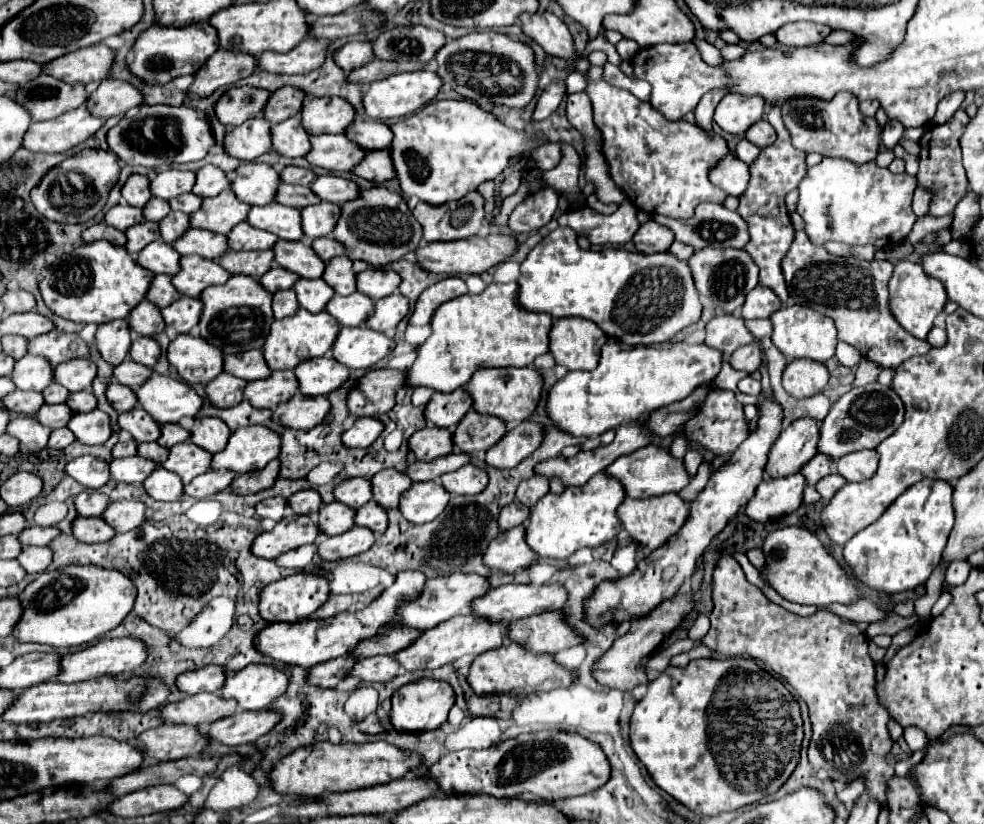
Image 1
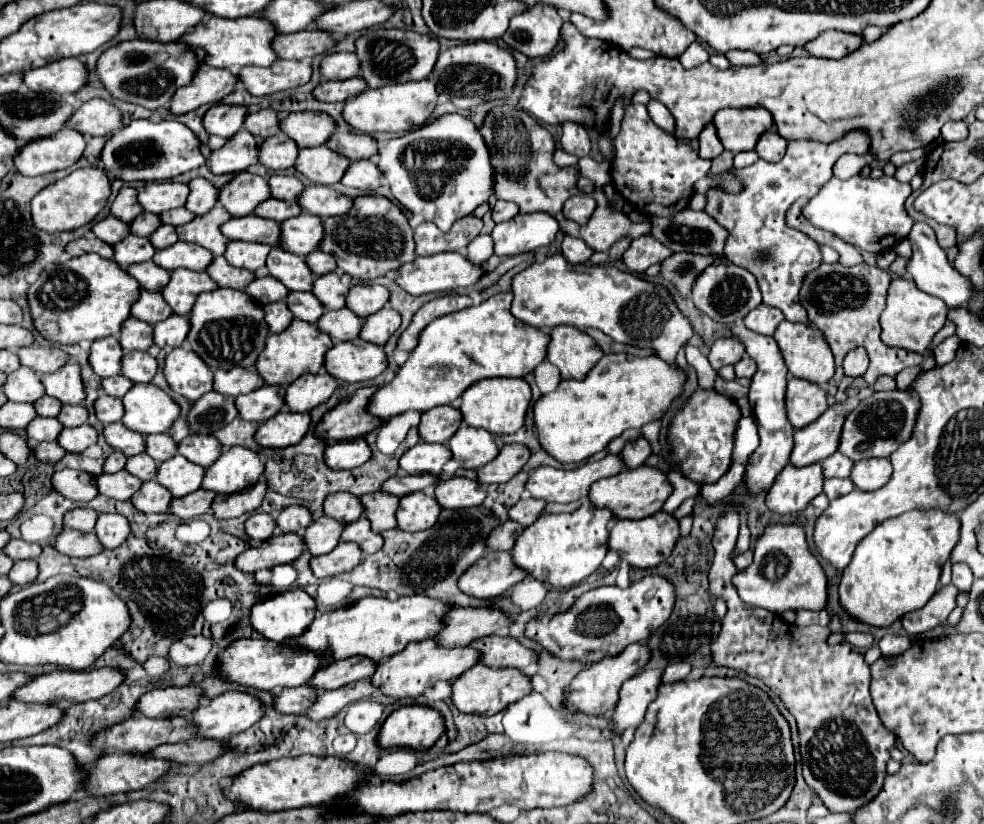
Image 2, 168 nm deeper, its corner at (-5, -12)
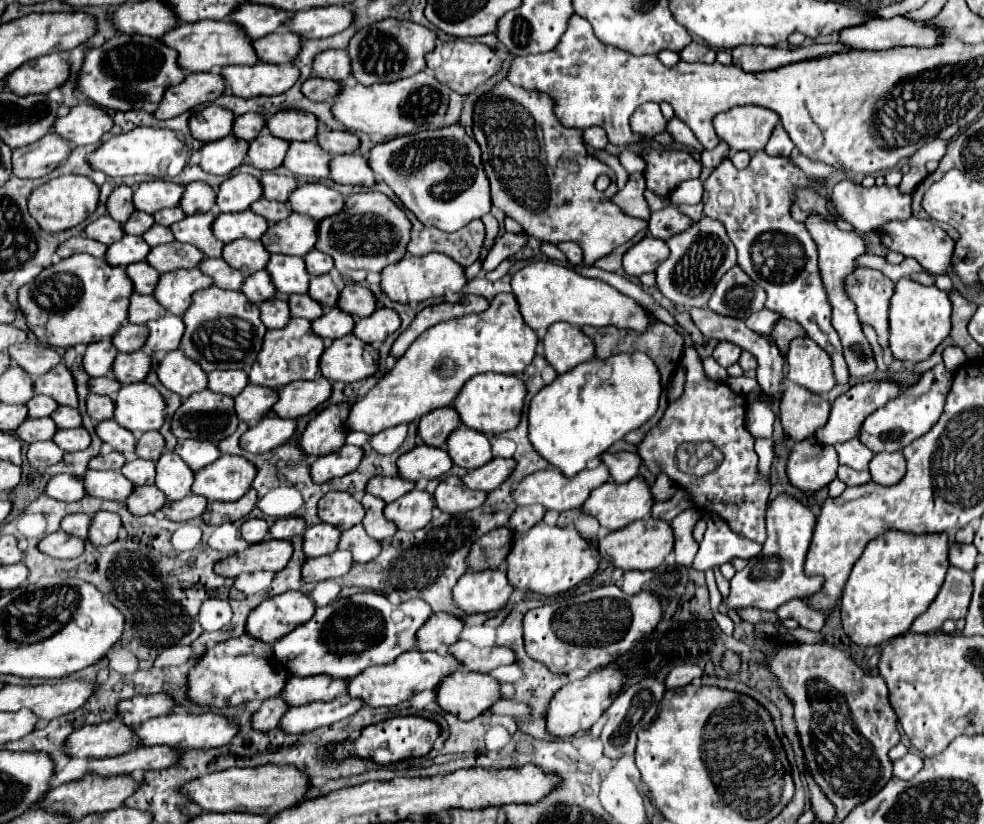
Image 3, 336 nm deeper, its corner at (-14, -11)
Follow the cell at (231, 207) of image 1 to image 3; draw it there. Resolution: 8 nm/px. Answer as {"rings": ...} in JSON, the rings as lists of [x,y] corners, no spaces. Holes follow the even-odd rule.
{"rings":[[[214,211],[188,215],[180,223],[172,223],[170,231],[174,233],[176,241],[198,247],[206,257],[220,257],[224,243],[218,241],[212,233],[214,217],[216,217]]]}

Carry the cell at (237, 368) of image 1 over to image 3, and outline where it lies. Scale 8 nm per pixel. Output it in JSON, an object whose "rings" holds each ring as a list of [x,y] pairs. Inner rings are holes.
{"rings":[[[210,371],[208,389],[234,397],[248,385],[248,375],[244,371]]]}

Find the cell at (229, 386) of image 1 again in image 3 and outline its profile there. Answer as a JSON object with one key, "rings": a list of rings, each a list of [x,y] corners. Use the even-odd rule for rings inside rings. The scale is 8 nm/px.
{"rings":[[[208,389],[184,399],[182,405],[178,407],[178,411],[174,413],[172,423],[170,423],[170,431],[178,441],[182,441],[182,439],[204,439],[204,441],[218,443],[220,439],[232,435],[236,431],[236,427],[238,427],[238,417],[234,411],[234,399],[226,397],[226,395],[212,393]]]}

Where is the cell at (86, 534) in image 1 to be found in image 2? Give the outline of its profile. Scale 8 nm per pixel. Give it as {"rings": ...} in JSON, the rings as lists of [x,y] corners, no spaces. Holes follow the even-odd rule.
{"rings":[[[63,530],[57,540],[55,540],[55,548],[61,554],[67,556],[77,556],[77,558],[87,558],[87,556],[95,556],[99,552],[103,552],[105,548],[99,544],[99,538],[85,532],[75,532],[75,530]]]}

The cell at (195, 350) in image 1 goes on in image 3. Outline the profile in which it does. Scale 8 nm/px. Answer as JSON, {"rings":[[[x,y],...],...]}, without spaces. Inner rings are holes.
{"rings":[[[180,349],[168,353],[158,363],[156,375],[166,389],[178,393],[182,399],[190,397],[196,391],[206,389],[206,383],[208,383],[208,377],[200,369],[200,365],[190,361]]]}

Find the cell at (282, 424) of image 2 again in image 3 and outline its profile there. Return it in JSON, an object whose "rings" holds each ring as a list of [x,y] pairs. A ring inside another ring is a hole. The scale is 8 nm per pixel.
{"rings":[[[268,413],[240,437],[240,447],[250,453],[268,453],[286,443],[294,435],[294,429],[296,421],[280,419],[274,413]]]}

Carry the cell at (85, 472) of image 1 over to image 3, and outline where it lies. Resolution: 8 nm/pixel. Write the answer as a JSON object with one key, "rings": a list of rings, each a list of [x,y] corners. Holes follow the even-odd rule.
{"rings":[[[54,475],[50,477],[50,481],[46,483],[46,489],[44,493],[48,497],[54,497],[58,501],[78,501],[82,497],[86,497],[86,491],[84,491],[84,485],[82,485],[82,479],[74,477],[74,475]]]}

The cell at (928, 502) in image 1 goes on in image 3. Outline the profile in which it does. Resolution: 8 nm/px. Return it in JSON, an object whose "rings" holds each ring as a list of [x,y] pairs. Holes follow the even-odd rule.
{"rings":[[[888,531],[872,539],[852,567],[840,597],[842,629],[860,647],[876,647],[906,633],[912,621],[936,599],[948,571],[946,535],[910,535]]]}

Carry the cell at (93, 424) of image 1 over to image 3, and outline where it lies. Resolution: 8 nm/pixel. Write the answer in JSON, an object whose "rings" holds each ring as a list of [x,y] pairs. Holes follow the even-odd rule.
{"rings":[[[84,427],[68,429],[68,431],[58,429],[56,435],[52,437],[52,441],[54,441],[62,451],[80,451],[80,449],[86,449],[86,447],[90,445],[90,433],[88,433]]]}

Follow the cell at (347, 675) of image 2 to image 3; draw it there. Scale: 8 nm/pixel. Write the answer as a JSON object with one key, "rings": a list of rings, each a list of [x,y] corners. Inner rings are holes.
{"rings":[[[318,675],[318,677],[290,677],[280,697],[288,707],[300,707],[312,701],[330,701],[342,693],[346,693],[346,681],[330,679],[328,675]]]}

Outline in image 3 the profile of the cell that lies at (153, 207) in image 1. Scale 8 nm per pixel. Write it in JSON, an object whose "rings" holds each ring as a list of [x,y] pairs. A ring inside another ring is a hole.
{"rings":[[[134,211],[130,215],[130,219],[126,223],[122,223],[124,231],[130,233],[130,235],[142,235],[146,229],[150,229],[154,225],[154,219],[152,215],[144,213],[144,211]]]}

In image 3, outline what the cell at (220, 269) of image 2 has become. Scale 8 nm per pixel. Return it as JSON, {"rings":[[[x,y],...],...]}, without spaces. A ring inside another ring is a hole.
{"rings":[[[204,257],[198,265],[200,271],[204,271],[204,275],[214,279],[214,285],[220,289],[240,289],[244,275],[236,269],[232,269],[224,259],[210,259]]]}

